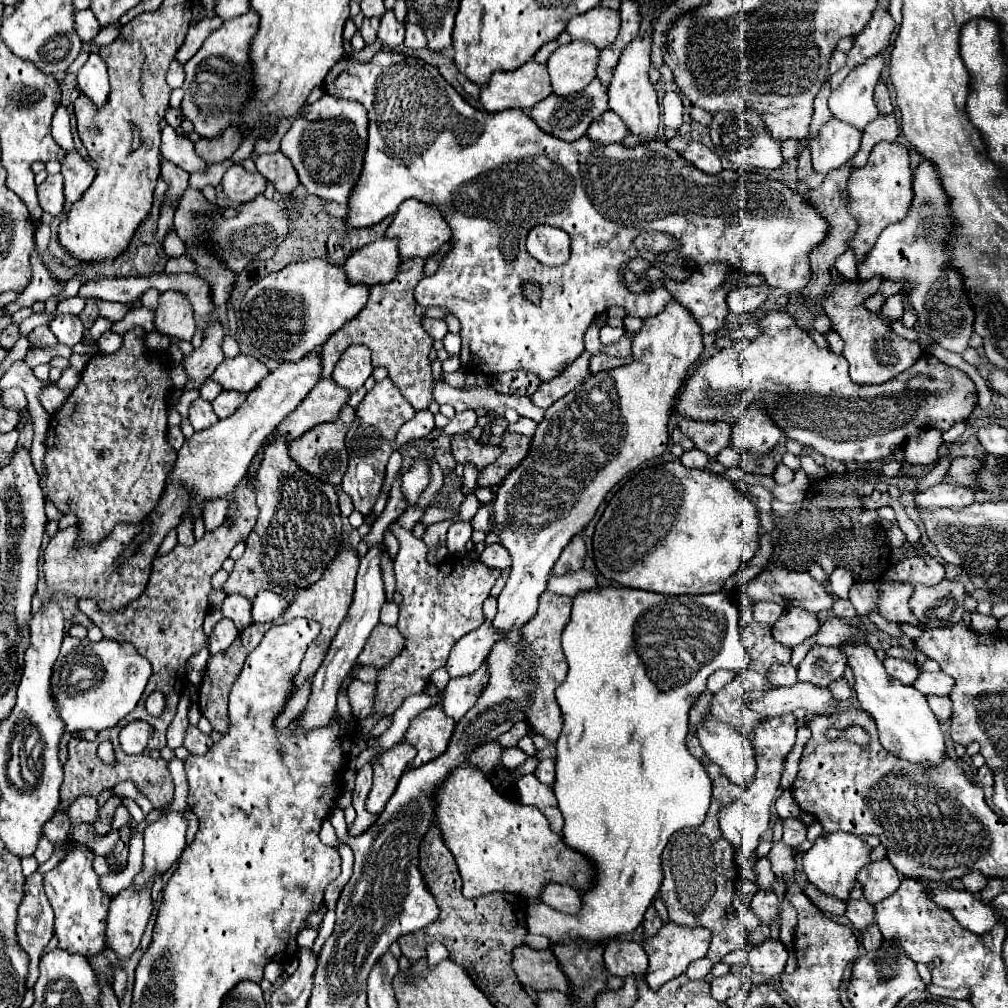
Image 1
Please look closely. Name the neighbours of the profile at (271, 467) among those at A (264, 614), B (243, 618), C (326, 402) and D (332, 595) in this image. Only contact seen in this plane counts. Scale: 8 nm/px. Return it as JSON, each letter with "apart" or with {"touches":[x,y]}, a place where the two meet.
{"A":{"touches":[274,592]},"B":{"touches":[240,594]},"C":{"touches":[283,437]},"D":{"touches":[322,573]}}

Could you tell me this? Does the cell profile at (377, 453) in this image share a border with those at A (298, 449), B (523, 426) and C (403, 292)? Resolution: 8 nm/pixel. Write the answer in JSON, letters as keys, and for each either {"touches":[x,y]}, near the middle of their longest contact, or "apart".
{"A":{"touches":[346,447]},"B":"apart","C":{"touches":[402,393]}}

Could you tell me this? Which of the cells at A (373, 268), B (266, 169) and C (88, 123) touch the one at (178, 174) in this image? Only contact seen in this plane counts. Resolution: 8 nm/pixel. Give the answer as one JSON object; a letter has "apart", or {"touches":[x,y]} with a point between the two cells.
{"A":"apart","B":"apart","C":{"touches":[160,167]}}

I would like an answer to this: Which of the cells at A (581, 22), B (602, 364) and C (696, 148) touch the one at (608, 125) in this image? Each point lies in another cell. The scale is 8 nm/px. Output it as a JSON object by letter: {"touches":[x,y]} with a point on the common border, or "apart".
{"A":"apart","B":"apart","C":"apart"}

